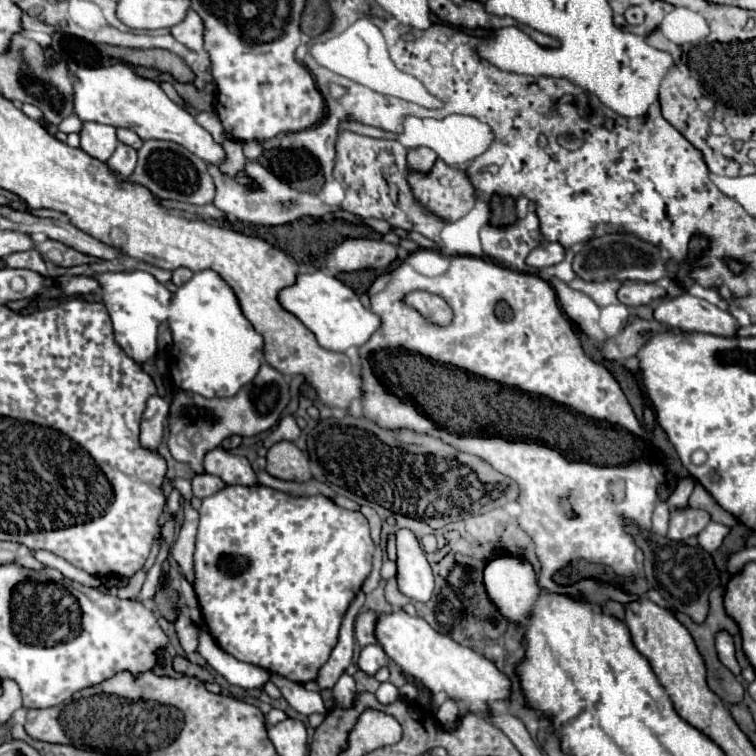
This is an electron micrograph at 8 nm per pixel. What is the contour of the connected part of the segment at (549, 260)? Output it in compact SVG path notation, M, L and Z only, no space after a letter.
M544 241L540 243L536 249L530 251L530 255L526 257L526 263L530 267L550 267L550 265L556 265L564 259L564 247L558 245L558 243L552 243L552 241Z

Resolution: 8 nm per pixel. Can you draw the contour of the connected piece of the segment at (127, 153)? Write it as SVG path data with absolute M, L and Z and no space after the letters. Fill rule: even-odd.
M118 143L114 155L106 163L116 175L130 177L130 173L134 173L134 165L136 165L136 149L132 149L130 145Z

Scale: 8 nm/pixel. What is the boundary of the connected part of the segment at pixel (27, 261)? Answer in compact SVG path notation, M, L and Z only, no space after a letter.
M30 249L30 251L22 251L22 253L12 253L10 257L4 259L8 267L14 269L32 269L40 275L48 275L46 263L42 261L42 255L38 253L38 249Z

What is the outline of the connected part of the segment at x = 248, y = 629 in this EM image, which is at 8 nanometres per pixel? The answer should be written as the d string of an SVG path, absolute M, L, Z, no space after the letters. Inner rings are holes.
M232 485L224 487L212 497L206 497L202 501L202 507L198 509L200 513L200 525L198 525L198 535L196 535L196 551L194 551L194 571L196 571L196 581L194 581L194 591L196 597L202 605L202 615L206 619L206 625L210 627L210 635L216 639L218 647L238 661L258 665L270 673L278 673L290 681L296 683L306 683L316 679L318 669L328 661L330 651L336 645L338 639L338 629L342 623L342 617L350 605L350 601L356 597L360 591L364 579L368 577L372 569L372 555L376 551L374 541L370 539L370 529L368 521L362 513L348 511L338 507L334 501L314 495L314 497L292 497L282 491L274 491L264 485L252 485L252 487L242 487L242 485Z

